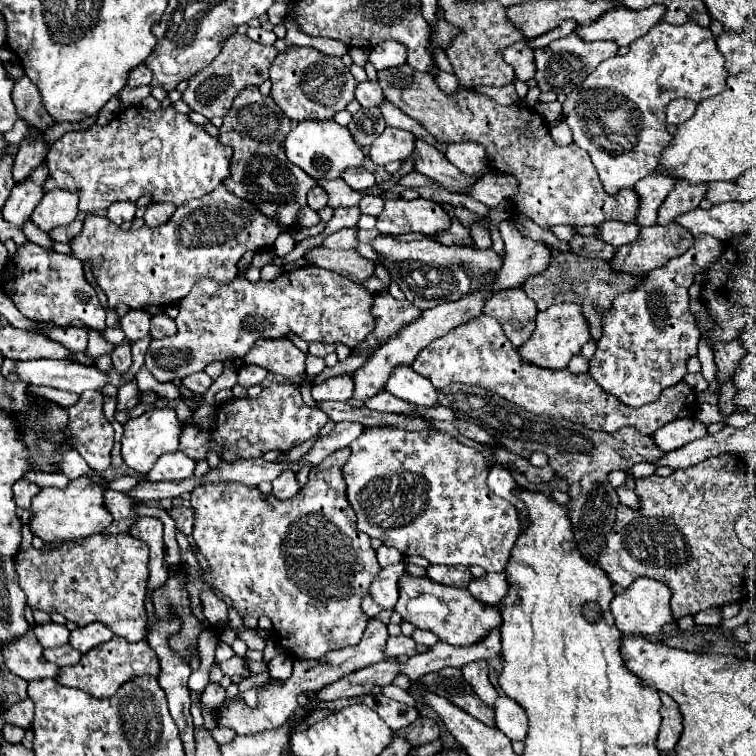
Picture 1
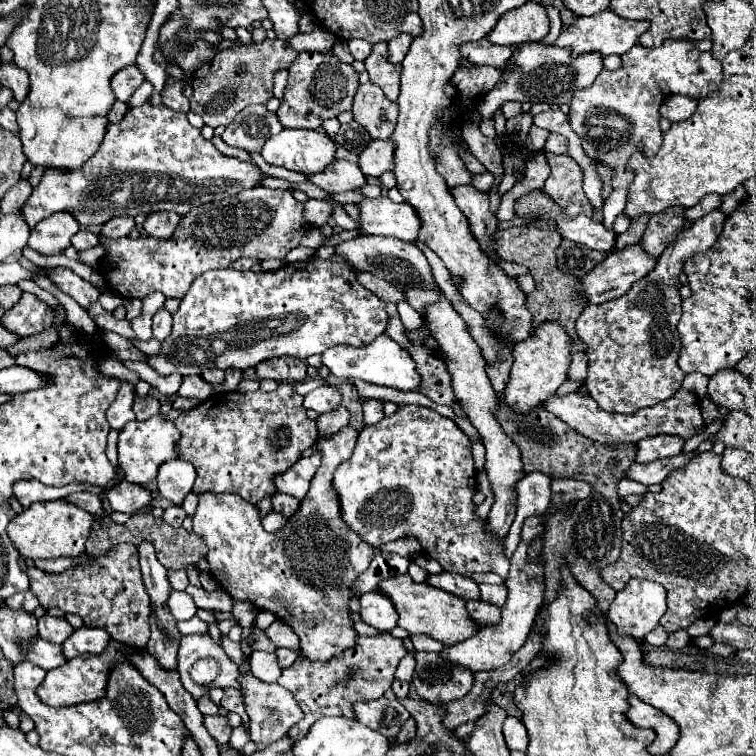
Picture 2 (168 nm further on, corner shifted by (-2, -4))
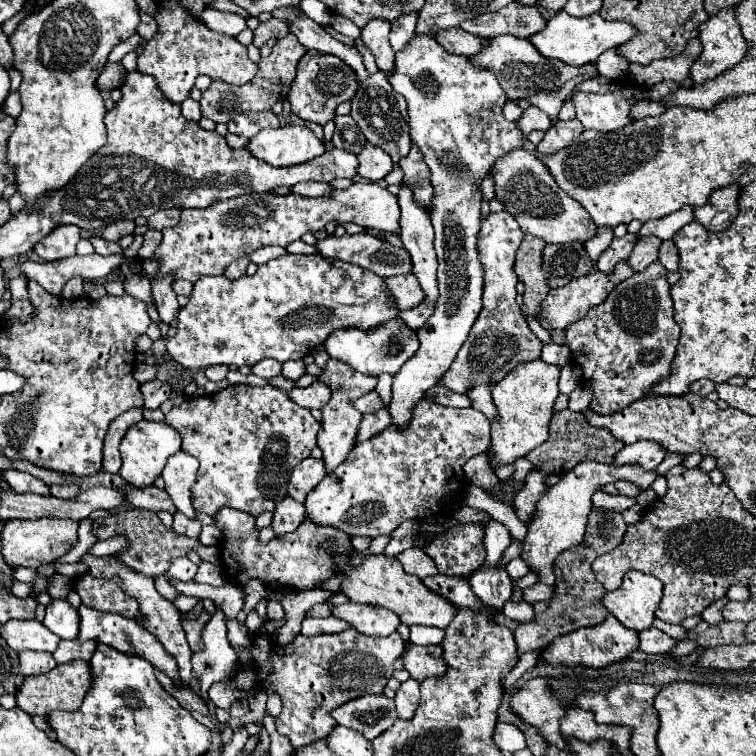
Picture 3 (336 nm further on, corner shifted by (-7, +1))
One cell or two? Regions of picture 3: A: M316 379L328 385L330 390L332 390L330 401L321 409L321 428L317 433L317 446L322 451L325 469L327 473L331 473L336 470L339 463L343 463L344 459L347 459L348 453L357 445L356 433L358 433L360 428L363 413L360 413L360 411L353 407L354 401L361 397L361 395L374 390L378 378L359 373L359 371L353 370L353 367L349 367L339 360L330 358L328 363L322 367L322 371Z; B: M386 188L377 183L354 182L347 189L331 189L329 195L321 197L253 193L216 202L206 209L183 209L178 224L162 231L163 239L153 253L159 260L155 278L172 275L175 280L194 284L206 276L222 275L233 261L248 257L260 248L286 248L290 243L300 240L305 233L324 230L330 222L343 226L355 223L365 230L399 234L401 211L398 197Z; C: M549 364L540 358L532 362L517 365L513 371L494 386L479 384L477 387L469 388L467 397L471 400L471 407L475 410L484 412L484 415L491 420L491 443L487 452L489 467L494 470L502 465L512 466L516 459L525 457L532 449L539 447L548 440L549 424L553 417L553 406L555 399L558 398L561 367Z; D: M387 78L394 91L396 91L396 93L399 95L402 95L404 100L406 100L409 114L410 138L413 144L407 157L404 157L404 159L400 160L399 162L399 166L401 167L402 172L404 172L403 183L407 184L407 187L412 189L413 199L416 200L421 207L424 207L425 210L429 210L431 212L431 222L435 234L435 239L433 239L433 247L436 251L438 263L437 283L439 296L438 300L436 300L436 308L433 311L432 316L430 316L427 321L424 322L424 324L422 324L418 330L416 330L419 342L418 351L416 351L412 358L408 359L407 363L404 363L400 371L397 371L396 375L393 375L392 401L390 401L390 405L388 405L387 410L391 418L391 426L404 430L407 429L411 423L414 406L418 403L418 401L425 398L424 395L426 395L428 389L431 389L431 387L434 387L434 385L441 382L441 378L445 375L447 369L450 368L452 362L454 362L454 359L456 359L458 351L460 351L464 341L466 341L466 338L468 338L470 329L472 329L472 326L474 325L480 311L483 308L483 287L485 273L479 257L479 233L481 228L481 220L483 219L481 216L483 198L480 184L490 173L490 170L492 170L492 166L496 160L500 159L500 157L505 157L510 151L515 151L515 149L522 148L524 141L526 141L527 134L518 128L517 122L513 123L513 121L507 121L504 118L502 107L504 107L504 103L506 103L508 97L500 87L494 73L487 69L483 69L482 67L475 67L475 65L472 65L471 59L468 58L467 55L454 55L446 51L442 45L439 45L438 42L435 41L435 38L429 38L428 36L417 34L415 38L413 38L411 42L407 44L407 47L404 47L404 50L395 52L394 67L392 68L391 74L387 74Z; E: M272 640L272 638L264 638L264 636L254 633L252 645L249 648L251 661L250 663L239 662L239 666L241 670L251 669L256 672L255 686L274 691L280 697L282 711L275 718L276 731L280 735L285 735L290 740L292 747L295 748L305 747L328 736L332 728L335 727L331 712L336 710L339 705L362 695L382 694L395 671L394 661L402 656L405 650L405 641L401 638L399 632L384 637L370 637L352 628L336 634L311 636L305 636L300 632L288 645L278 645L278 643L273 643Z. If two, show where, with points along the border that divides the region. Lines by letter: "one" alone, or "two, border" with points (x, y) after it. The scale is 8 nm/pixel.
A: one
B: one
C: two, border (491, 386), (491, 399), (495, 406), (496, 414), (490, 419)
D: two, border (413, 144), (418, 148), (429, 172), (429, 182), (432, 188), (430, 210)
E: one

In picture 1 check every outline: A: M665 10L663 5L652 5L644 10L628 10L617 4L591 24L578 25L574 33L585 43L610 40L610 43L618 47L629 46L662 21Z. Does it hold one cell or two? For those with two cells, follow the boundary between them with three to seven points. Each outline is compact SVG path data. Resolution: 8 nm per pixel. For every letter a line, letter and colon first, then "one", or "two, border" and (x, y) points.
A: one

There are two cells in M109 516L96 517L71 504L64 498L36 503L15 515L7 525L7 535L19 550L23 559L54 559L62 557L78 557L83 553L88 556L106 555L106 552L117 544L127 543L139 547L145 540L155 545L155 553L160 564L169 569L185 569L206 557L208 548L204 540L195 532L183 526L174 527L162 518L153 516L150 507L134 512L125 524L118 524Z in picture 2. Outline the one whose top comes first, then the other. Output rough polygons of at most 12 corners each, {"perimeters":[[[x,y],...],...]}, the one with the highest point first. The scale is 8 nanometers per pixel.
{"perimeters":[[[64,498],[15,515],[23,559],[82,556],[96,516]],[[150,507],[125,524],[95,518],[88,556],[121,543],[155,545],[169,569],[197,565],[207,555],[200,536],[155,518]]]}

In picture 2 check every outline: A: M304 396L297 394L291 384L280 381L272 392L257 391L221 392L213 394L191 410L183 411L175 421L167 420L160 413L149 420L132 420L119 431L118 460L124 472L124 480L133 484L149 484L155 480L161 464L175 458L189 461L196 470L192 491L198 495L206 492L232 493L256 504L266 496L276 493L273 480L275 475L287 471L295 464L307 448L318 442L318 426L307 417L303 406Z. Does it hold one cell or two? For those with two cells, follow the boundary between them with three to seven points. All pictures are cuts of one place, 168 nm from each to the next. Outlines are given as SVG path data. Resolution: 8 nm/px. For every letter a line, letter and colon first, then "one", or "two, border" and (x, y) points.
A: two, border (174, 421), (173, 423), (179, 432), (176, 443), (178, 456)

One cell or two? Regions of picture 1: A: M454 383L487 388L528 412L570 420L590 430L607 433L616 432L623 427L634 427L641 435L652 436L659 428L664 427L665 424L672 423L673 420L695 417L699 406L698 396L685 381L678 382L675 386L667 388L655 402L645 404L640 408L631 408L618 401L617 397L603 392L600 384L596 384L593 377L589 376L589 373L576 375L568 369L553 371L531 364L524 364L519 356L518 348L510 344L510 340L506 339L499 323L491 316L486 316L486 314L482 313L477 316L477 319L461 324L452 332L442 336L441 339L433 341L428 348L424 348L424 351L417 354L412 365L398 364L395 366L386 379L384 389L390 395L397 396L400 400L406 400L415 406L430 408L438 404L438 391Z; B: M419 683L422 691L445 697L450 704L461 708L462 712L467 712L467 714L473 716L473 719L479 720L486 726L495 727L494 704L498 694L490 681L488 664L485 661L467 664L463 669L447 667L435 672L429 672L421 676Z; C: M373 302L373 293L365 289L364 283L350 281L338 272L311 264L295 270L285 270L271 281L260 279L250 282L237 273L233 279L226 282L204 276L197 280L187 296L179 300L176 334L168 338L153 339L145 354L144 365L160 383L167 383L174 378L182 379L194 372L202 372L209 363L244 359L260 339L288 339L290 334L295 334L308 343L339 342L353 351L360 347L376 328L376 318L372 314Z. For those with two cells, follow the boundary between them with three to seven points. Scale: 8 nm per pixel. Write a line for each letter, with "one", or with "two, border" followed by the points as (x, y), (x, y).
A: two, border (412, 365), (416, 371), (424, 375), (438, 390)
B: two, border (462, 669), (462, 675), (471, 689), (486, 704), (493, 708)
C: one

